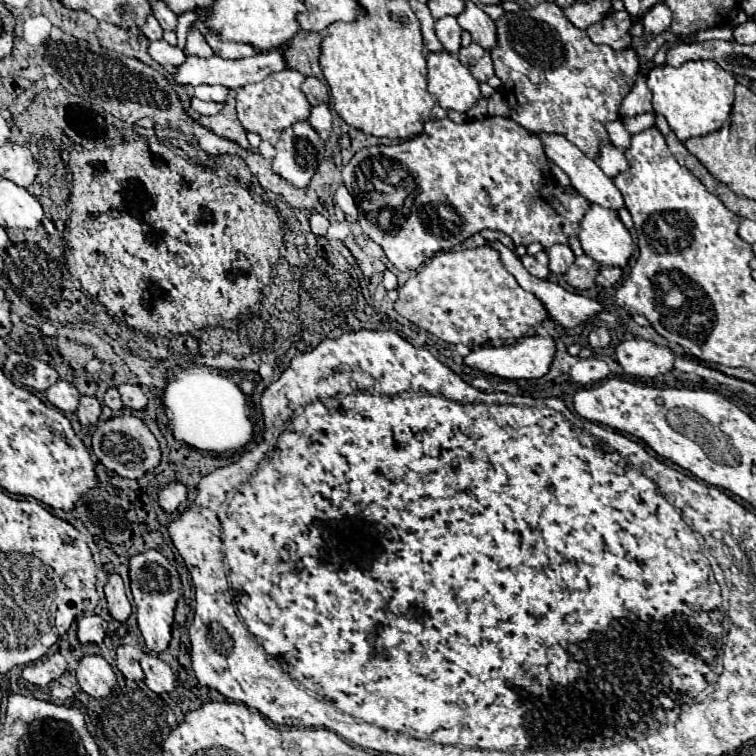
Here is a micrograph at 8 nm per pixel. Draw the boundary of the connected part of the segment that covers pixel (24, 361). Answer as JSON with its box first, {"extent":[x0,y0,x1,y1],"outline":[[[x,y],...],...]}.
{"extent":[4,354,58,392],"outline":[[[10,354],[6,358],[4,370],[12,376],[14,382],[40,392],[44,392],[58,380],[58,374],[54,368],[50,368],[44,360],[32,358],[28,354]]]}

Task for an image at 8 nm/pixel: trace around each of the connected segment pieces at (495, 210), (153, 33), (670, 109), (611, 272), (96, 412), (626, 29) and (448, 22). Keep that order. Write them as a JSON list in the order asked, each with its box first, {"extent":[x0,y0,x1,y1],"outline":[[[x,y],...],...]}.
[{"extent":[342,116,590,270],"outline":[[[488,116],[482,120],[466,120],[462,124],[454,124],[450,118],[444,120],[430,120],[424,124],[424,132],[416,138],[404,140],[400,144],[390,144],[390,146],[372,146],[372,148],[362,148],[354,154],[354,158],[344,166],[342,170],[342,178],[344,178],[344,186],[348,188],[348,192],[352,194],[352,198],[356,200],[360,218],[358,224],[362,226],[364,234],[370,236],[376,244],[382,246],[382,250],[386,252],[388,260],[398,268],[398,270],[414,270],[418,268],[418,262],[424,262],[426,258],[432,258],[436,252],[444,250],[452,250],[456,244],[464,242],[466,238],[478,234],[484,228],[492,228],[492,230],[500,230],[504,234],[508,234],[514,244],[524,244],[528,246],[530,242],[540,242],[544,248],[552,246],[552,244],[568,244],[568,236],[578,234],[578,224],[580,218],[584,216],[586,208],[590,206],[590,202],[586,198],[582,198],[580,194],[568,194],[564,192],[564,188],[560,188],[558,184],[552,186],[552,182],[548,178],[544,178],[544,172],[548,170],[546,164],[546,156],[544,156],[544,148],[538,140],[538,136],[534,136],[532,132],[524,130],[520,124],[516,124],[510,118],[500,118],[500,116]]]},{"extent":[142,14,162,40],"outline":[[[150,14],[150,18],[146,18],[146,24],[142,26],[142,32],[146,34],[148,40],[162,40],[162,26],[158,24],[158,20]]]},{"extent":[648,60,734,142],"outline":[[[714,60],[686,62],[680,68],[660,66],[648,74],[648,88],[654,96],[652,108],[668,120],[680,142],[686,142],[692,136],[706,136],[728,122],[734,102],[734,86],[734,76],[720,68]]]},{"extent":[596,266,622,288],"outline":[[[600,266],[596,284],[608,288],[608,286],[614,286],[620,278],[622,278],[622,268],[606,268],[606,266]]]},{"extent":[76,396,102,426],"outline":[[[82,396],[80,398],[80,406],[78,406],[76,414],[78,414],[78,420],[80,420],[82,426],[96,424],[98,418],[100,418],[100,412],[102,412],[102,406],[96,398],[92,398],[92,396]]]},{"extent":[586,10,638,50],"outline":[[[626,10],[612,12],[604,20],[592,24],[586,34],[594,44],[608,44],[614,50],[626,50],[632,44],[630,28],[638,22],[638,18],[630,18]]]},{"extent":[436,16,462,54],"outline":[[[444,16],[444,18],[436,20],[436,36],[440,38],[440,42],[442,42],[442,46],[444,46],[446,52],[458,54],[462,28],[458,26],[458,22],[456,22],[454,16]]]}]

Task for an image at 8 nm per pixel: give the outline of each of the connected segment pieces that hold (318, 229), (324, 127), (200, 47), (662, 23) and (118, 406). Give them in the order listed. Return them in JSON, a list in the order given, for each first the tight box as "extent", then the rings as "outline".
[{"extent":[310,212,330,236],"outline":[[[314,212],[312,218],[310,218],[310,226],[312,226],[312,230],[314,230],[316,236],[324,236],[326,230],[328,230],[328,224],[330,222],[322,214],[318,214],[318,212]]]},{"extent":[308,104,332,140],"outline":[[[318,104],[312,108],[312,114],[308,118],[308,122],[312,124],[312,128],[320,134],[322,140],[328,140],[330,136],[330,130],[332,130],[332,114],[330,114],[330,108],[328,104]]]},{"extent":[186,28,214,58],"outline":[[[190,28],[190,32],[188,32],[186,52],[188,52],[188,54],[194,54],[194,56],[200,56],[200,58],[212,58],[212,56],[214,56],[214,52],[212,52],[210,46],[206,44],[204,36],[202,36],[198,30],[194,30],[194,28]]]},{"extent":[642,2,672,40],"outline":[[[658,2],[658,6],[652,6],[644,16],[642,16],[642,24],[644,24],[644,40],[650,40],[654,36],[658,36],[660,32],[670,28],[670,18],[672,18],[672,10],[664,4]]]},{"extent":[104,388,122,412],"outline":[[[110,388],[110,390],[104,394],[104,404],[106,404],[108,408],[112,408],[114,412],[122,410],[122,398],[120,398],[118,388]]]}]

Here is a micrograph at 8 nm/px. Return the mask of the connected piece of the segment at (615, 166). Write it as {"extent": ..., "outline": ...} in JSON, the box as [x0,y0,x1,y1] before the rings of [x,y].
{"extent":[595,143,628,178],"outline":[[[611,143],[601,146],[595,162],[610,178],[616,177],[616,174],[620,174],[620,172],[624,172],[628,168],[628,162],[626,162],[624,154]]]}

